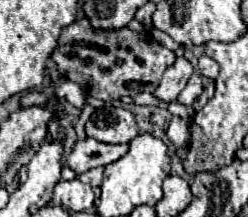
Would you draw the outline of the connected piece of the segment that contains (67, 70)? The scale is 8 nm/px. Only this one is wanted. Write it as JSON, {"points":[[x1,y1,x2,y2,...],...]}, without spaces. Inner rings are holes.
{"points":[[84,17,62,29,52,59,60,75,78,83,88,95,100,101,116,101,124,95,134,97,142,91,152,93,160,85,164,71,174,63,176,55,154,43,150,33,136,33,128,27,116,31,94,31,90,21]]}

